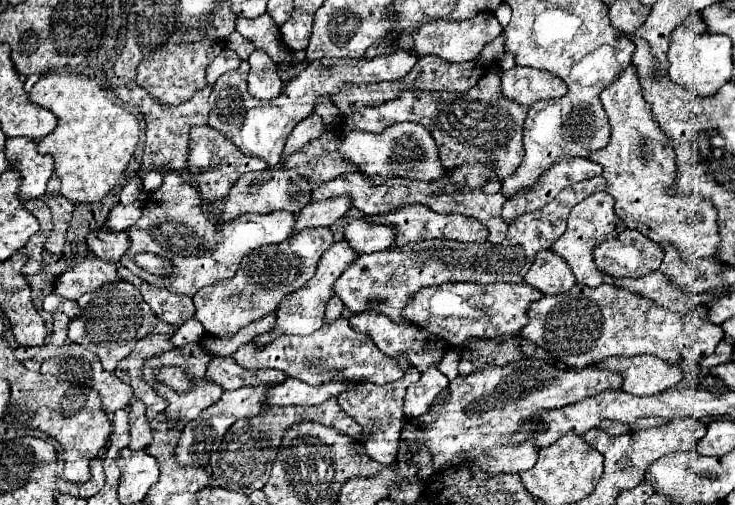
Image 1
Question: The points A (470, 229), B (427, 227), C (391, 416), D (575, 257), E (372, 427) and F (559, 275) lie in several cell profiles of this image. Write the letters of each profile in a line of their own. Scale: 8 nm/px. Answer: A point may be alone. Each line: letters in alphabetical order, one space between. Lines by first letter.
A B
C E
D
F

